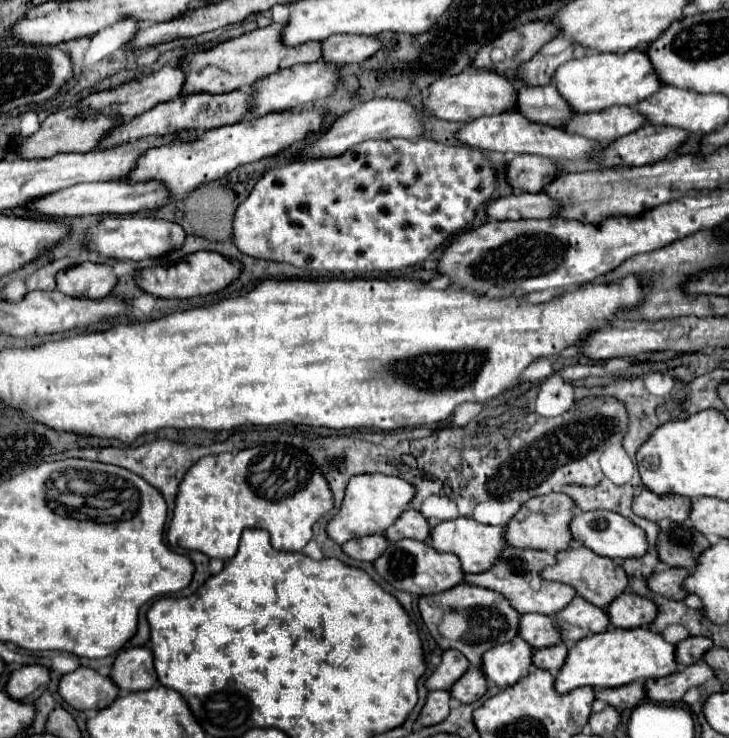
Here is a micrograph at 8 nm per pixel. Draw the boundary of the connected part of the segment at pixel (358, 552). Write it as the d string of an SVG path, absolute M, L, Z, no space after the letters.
M369 535L369 537L357 537L349 539L341 545L341 549L351 557L359 561L373 561L377 559L387 547L387 539L383 535Z

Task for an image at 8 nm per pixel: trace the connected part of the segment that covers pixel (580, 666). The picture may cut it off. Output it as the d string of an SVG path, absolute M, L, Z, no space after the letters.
M609 629L577 641L555 677L555 691L569 693L577 687L621 687L637 679L663 677L677 671L675 645L649 629Z

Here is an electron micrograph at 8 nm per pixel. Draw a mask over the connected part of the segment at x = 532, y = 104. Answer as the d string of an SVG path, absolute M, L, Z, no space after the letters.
M553 83L543 87L521 87L517 111L529 121L547 123L551 127L563 127L577 115L577 111L565 103Z

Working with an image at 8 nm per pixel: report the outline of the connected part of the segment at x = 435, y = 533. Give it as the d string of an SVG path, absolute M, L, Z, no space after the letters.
M457 517L457 519L443 521L443 523L435 525L431 529L431 535L429 535L431 541L429 543L439 553L457 555L461 561L461 569L465 573L481 573L481 571L487 571L501 557L501 551L505 547L503 531L505 531L503 527L483 525L483 523L477 523L475 519L469 519L469 517Z

